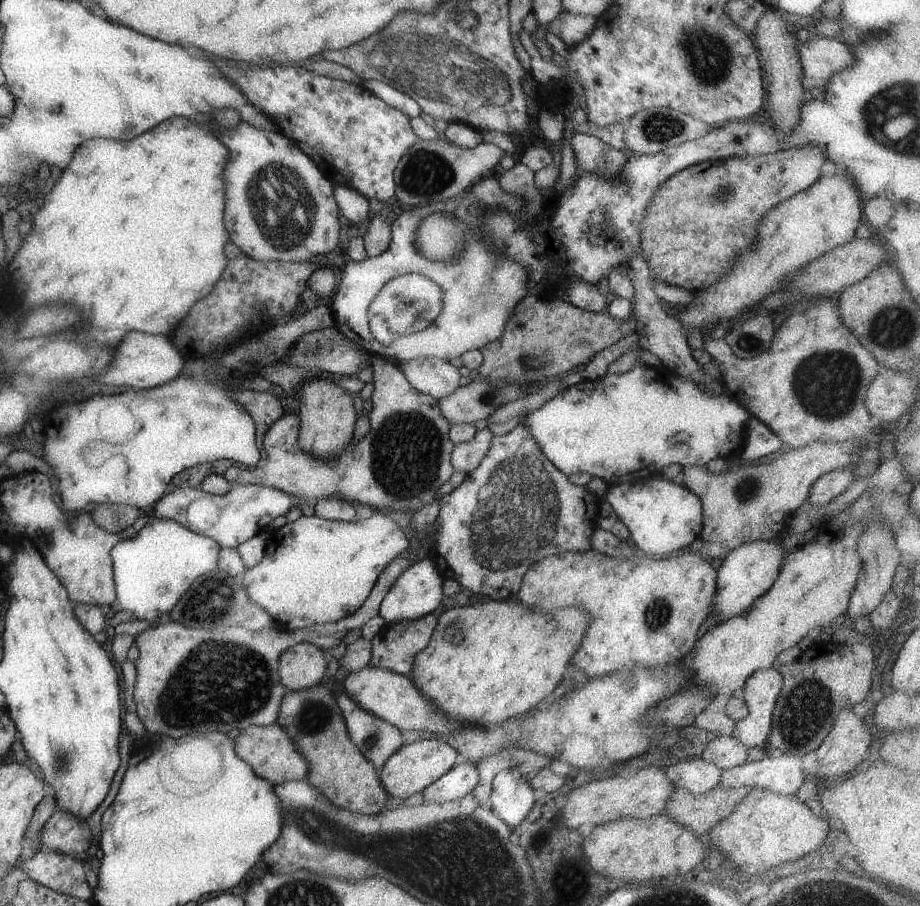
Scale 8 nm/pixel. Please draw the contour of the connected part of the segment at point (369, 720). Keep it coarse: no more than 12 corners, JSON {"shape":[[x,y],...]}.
{"shape":[[334,693],[348,737],[380,770],[401,731]]}

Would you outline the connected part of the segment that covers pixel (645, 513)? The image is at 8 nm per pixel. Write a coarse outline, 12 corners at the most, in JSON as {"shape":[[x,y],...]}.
{"shape":[[655,476],[610,485],[610,504],[648,556],[691,546],[701,501]]}

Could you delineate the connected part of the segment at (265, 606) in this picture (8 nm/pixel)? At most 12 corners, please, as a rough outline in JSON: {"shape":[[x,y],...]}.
{"shape":[[388,514],[301,515],[241,574],[287,630],[334,623],[409,550]]}

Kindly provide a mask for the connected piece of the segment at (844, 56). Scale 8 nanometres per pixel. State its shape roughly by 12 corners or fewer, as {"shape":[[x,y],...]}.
{"shape":[[801,35],[802,86],[824,92],[852,61],[842,40]]}

